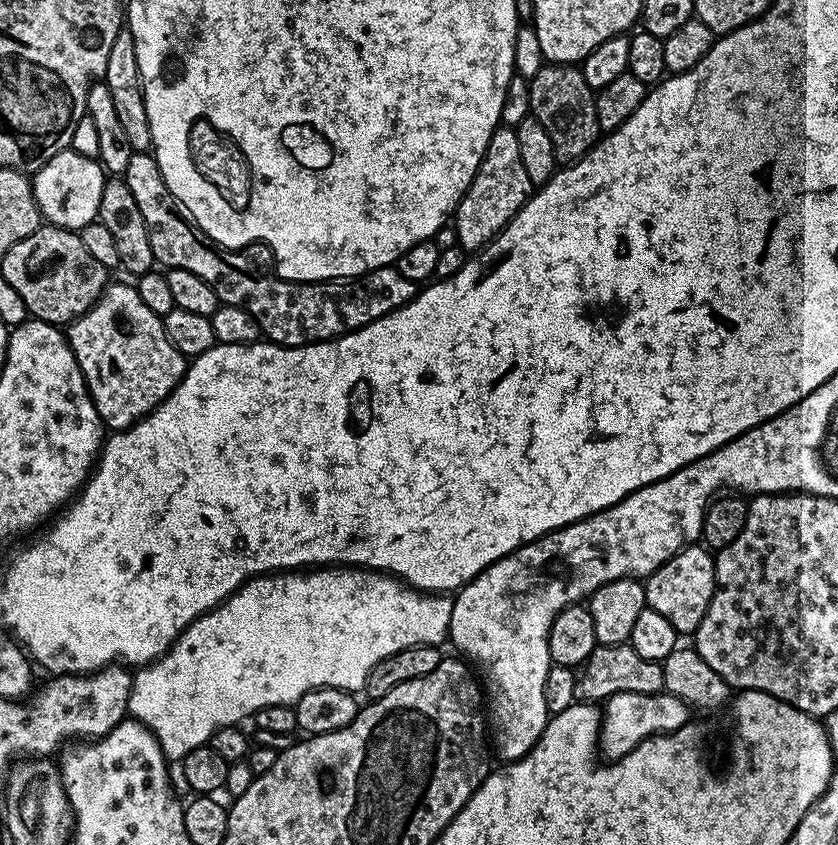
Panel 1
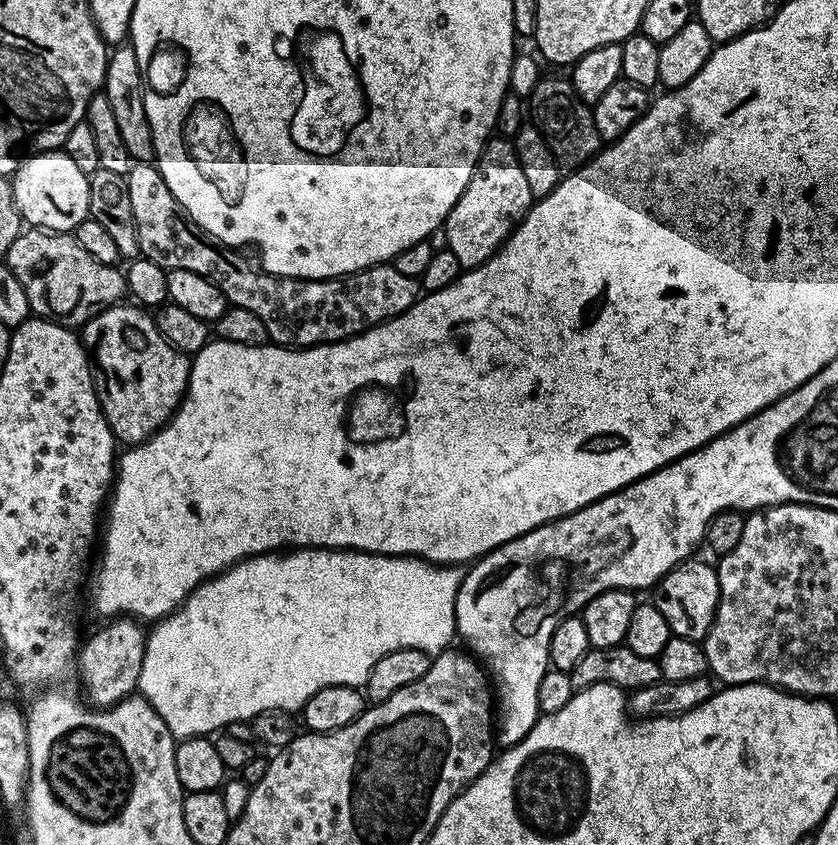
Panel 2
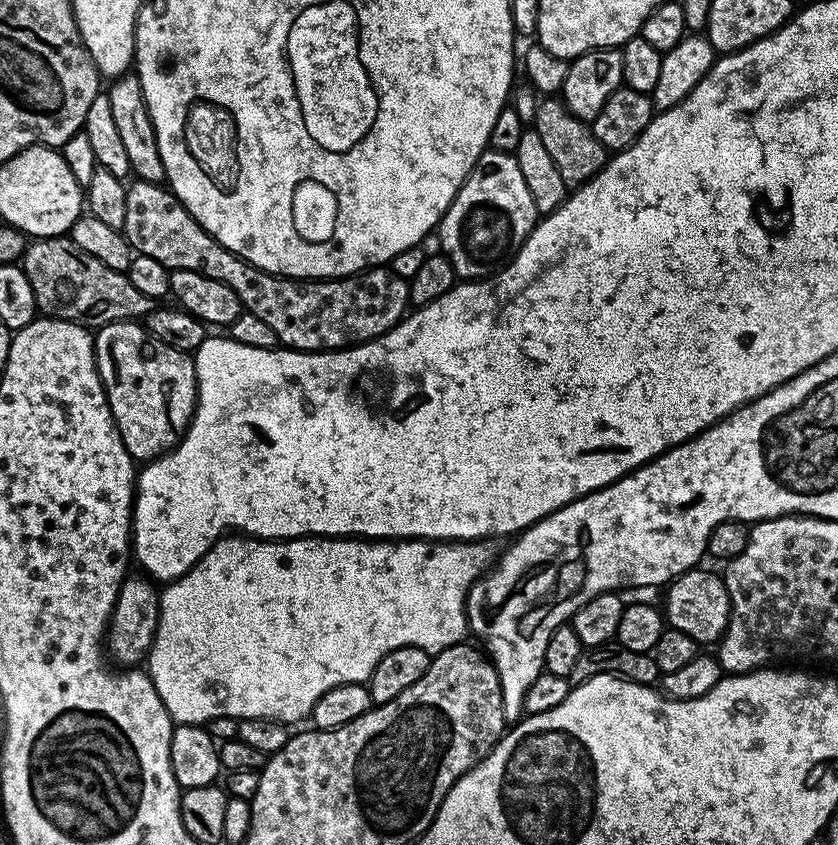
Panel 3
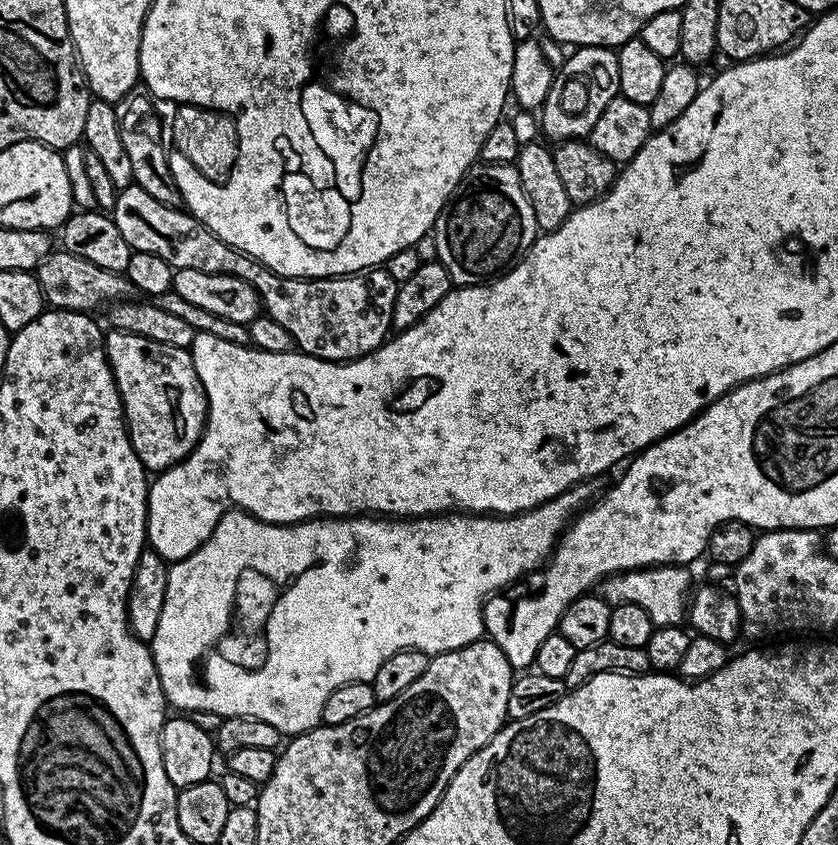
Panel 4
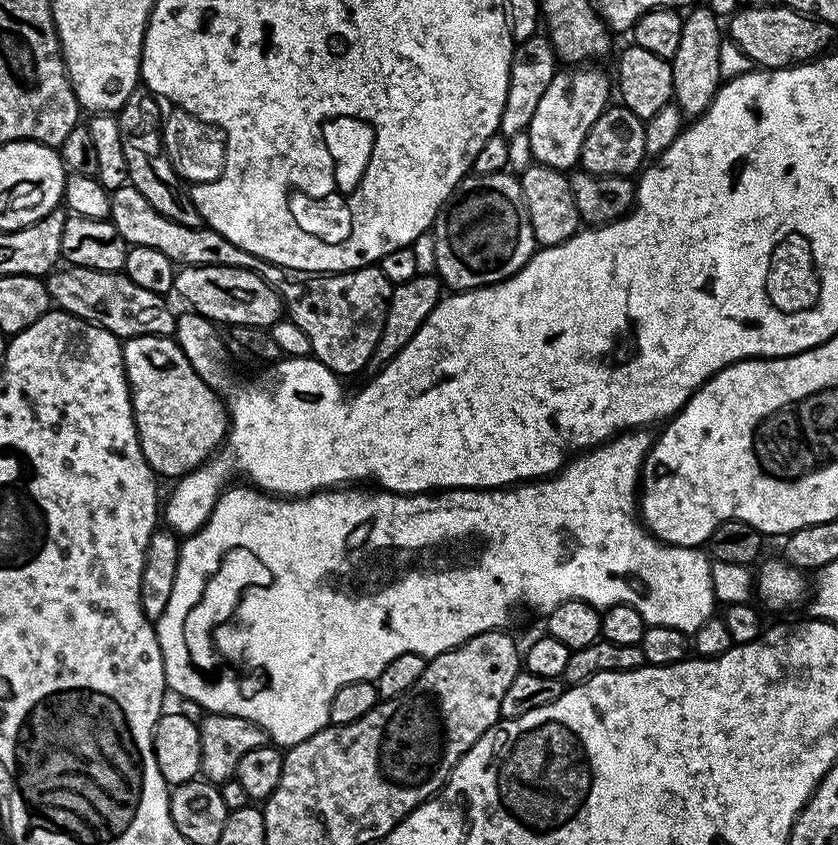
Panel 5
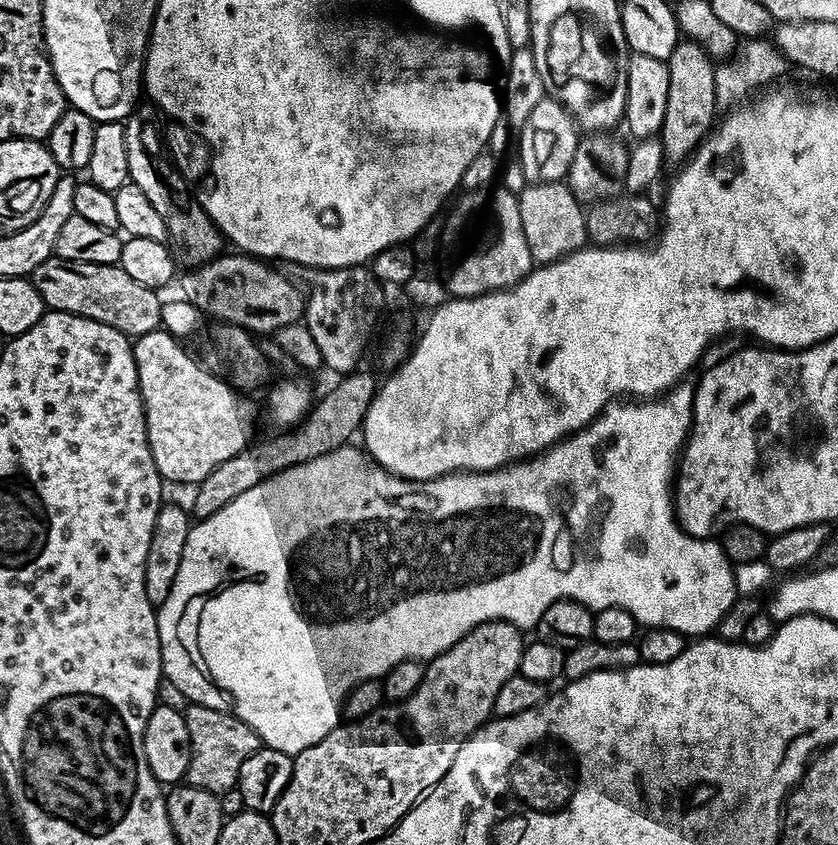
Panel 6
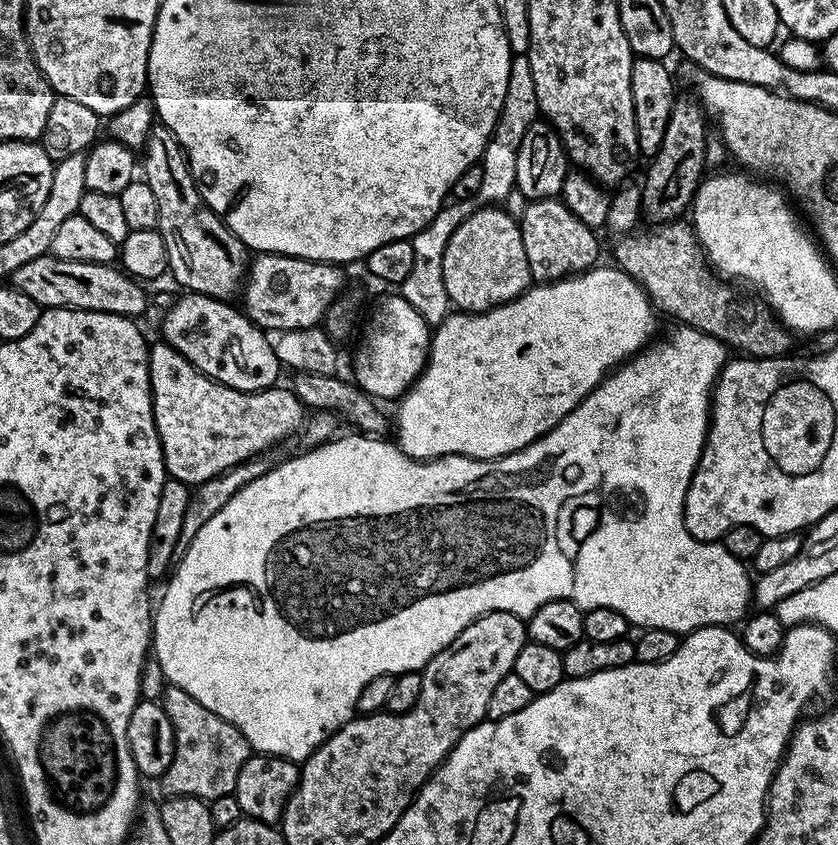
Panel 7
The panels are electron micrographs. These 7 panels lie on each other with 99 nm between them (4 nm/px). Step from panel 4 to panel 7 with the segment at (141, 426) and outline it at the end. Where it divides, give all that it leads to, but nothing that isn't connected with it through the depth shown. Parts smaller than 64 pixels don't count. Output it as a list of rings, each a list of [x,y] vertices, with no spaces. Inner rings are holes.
[[[163,342],[153,343],[148,349],[148,369],[152,387],[152,413],[164,455],[164,471],[173,480],[195,486],[226,470],[238,466],[255,456],[267,453],[267,448],[283,442],[287,436],[295,437],[305,419],[306,409],[292,392],[291,387],[273,386],[260,392],[243,392],[219,384],[204,376],[178,350]]]

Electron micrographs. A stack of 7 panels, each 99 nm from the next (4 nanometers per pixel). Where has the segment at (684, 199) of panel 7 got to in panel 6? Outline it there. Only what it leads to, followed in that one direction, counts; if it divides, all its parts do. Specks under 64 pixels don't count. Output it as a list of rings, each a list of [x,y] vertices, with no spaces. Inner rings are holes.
[[[687,38],[681,39],[666,63],[670,70],[670,91],[666,97],[666,118],[660,127],[659,137],[665,165],[683,166],[702,141],[707,140],[709,132],[717,123],[718,109],[714,90],[717,65],[705,48]]]

